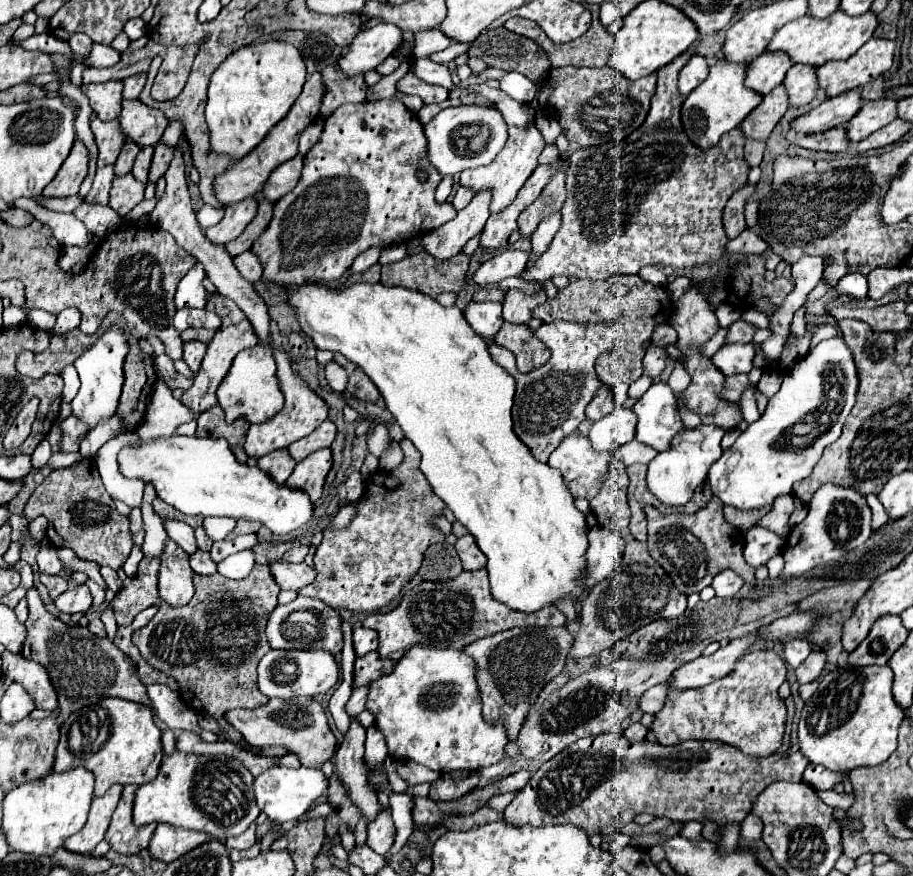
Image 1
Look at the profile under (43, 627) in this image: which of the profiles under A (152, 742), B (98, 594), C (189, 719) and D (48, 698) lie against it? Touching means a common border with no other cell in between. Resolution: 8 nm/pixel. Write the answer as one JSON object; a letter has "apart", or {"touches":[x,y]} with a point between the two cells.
{"A":{"touches":[105,698]},"B":"apart","C":{"touches":[148,696]},"D":{"touches":[48,674]}}

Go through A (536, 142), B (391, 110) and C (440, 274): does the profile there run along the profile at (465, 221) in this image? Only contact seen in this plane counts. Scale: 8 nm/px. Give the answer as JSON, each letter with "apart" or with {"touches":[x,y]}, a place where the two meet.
{"A":{"touches":[490,197]},"B":{"touches":[440,225]},"C":{"touches":[440,261]}}

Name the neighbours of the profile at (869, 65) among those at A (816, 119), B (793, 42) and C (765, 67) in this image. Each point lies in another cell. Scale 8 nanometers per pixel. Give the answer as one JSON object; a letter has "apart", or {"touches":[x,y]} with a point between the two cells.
{"A":{"touches":[843,92]},"B":{"touches":[845,58]},"C":"apart"}

